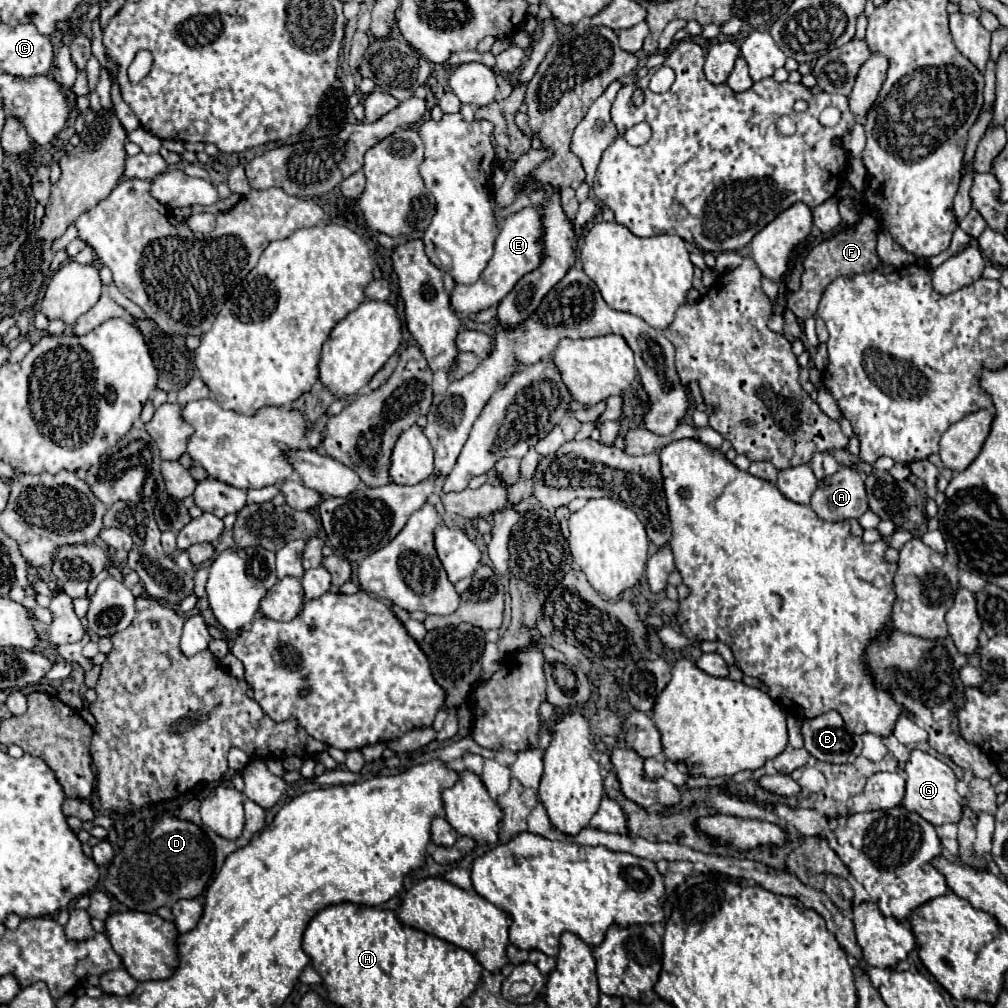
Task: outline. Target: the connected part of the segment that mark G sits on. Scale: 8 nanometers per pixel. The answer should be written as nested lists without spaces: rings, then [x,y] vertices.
[[[912,750],[906,762],[904,774],[906,774],[906,794],[904,794],[902,806],[906,810],[920,814],[924,820],[932,822],[934,826],[940,826],[946,822],[952,822],[952,824],[960,822],[962,796],[956,792],[956,776],[948,764],[944,764],[936,756],[930,756],[928,752]]]

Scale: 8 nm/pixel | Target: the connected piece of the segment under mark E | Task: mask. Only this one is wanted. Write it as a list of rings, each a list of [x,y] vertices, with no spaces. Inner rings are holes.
[[[524,208],[512,216],[508,216],[502,222],[500,234],[496,238],[494,244],[494,256],[490,258],[488,266],[484,268],[484,272],[480,274],[480,278],[474,284],[468,286],[458,286],[452,290],[452,310],[456,314],[476,314],[480,310],[498,306],[502,302],[502,298],[514,288],[514,284],[528,272],[532,272],[538,264],[540,264],[540,254],[542,254],[542,246],[540,246],[540,212],[538,208]]]

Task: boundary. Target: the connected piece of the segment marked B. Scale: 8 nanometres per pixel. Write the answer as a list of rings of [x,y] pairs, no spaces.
[[[836,710],[824,712],[802,722],[804,748],[816,758],[832,764],[844,764],[862,752],[862,740],[852,734]]]

